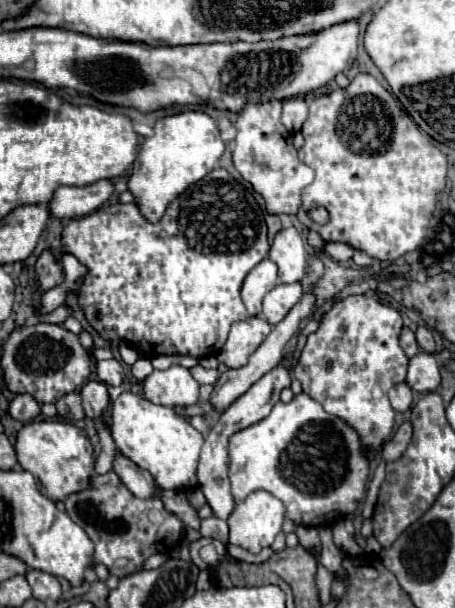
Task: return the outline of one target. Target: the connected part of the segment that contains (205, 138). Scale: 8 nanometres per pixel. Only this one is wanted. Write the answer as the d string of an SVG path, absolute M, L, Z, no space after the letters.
M181 111L169 117L161 117L155 123L155 135L141 141L141 151L135 159L133 173L129 177L129 191L133 193L141 213L149 221L159 221L167 205L191 183L203 179L213 171L215 163L225 151L219 127L213 117L203 111Z

